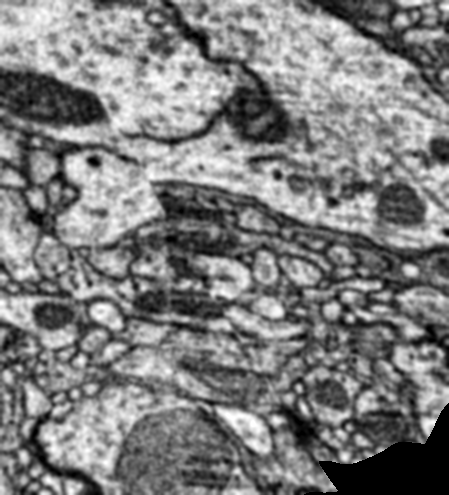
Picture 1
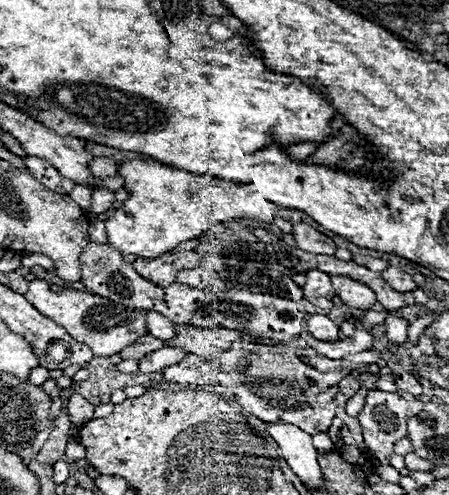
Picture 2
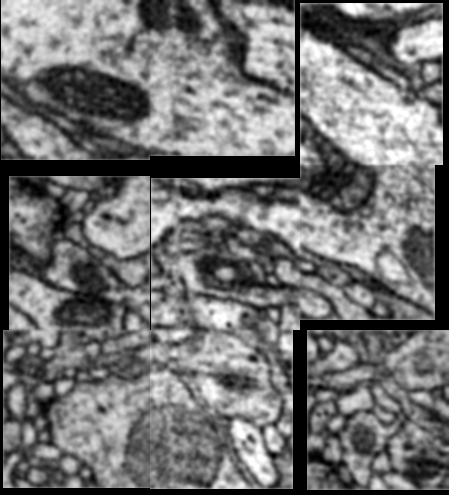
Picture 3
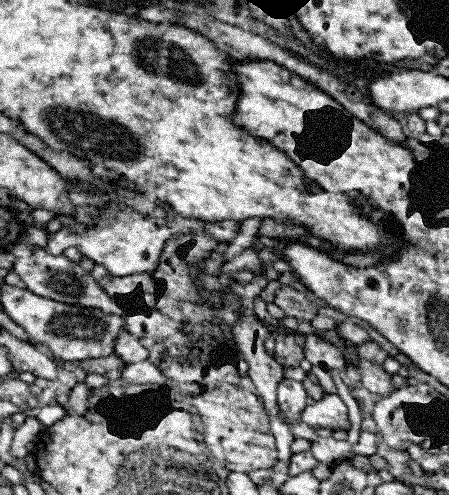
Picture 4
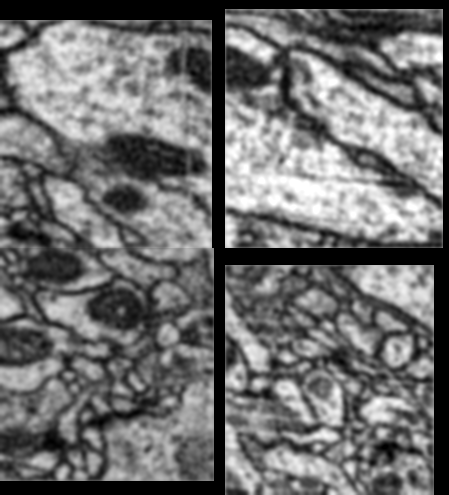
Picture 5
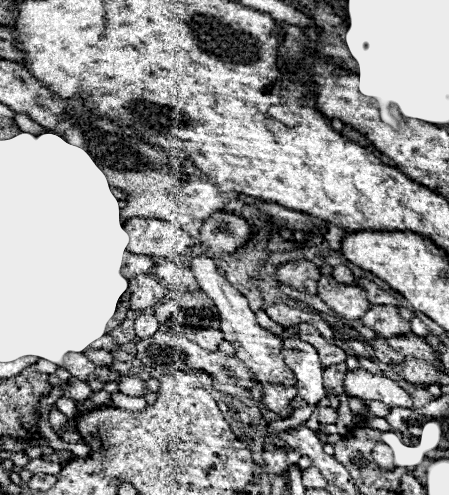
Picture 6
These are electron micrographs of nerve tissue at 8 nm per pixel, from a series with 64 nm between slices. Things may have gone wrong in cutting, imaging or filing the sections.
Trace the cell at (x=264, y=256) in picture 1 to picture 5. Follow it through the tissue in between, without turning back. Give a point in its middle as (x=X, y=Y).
(x=307, y=349)

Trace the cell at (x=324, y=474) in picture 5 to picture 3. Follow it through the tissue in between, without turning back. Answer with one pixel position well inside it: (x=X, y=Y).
(x=236, y=380)

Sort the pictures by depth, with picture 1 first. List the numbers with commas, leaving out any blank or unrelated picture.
1, 2, 3, 4, 5, 6

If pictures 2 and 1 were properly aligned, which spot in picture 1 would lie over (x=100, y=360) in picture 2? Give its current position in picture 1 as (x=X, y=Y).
(x=55, y=355)

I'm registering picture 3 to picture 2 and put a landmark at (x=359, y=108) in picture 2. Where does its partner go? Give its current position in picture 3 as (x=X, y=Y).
(x=332, y=133)

